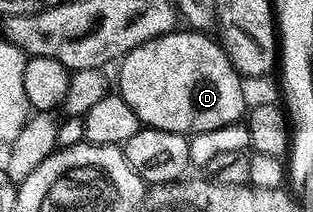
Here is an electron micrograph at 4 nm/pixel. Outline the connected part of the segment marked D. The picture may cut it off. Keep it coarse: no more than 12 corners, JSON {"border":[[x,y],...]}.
{"border":[[159,35],[119,60],[141,124],[241,122],[242,76],[213,36]]}

